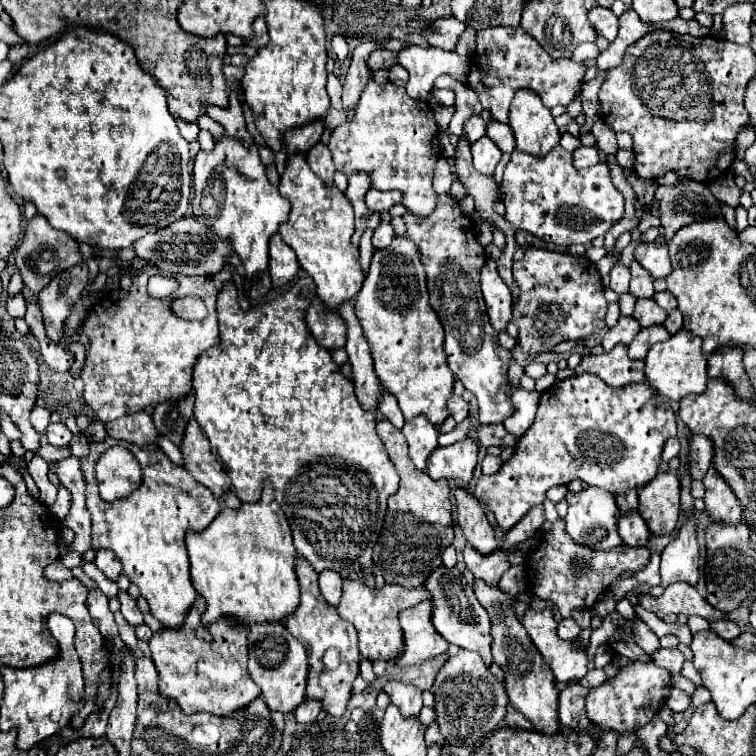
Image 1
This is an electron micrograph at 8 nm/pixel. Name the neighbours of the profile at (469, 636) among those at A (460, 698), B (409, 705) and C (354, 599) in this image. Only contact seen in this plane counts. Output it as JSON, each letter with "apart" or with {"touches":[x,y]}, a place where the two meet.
{"A":{"touches":[482,660]},"B":"apart","C":{"touches":[427,592]}}

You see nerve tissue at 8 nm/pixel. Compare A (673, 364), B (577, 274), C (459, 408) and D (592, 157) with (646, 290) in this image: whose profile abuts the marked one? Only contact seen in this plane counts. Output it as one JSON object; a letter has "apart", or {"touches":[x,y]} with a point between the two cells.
{"A":"apart","B":"apart","C":"apart","D":"apart"}

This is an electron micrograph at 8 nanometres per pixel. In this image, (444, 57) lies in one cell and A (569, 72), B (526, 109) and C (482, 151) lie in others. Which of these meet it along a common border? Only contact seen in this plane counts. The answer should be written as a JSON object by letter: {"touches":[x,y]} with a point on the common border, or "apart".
{"A":{"touches":[470,70]},"B":"apart","C":"apart"}

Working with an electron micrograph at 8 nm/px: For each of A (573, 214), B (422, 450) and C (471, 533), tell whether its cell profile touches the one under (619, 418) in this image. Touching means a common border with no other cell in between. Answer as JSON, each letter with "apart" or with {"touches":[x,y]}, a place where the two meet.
{"A":"apart","B":"apart","C":{"touches":[474,494]}}

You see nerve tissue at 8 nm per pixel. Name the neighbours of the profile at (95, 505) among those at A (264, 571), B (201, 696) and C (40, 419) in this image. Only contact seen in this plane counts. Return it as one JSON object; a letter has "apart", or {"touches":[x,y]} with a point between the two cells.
{"A":{"touches":[187,550]},"B":{"touches":[180,623]},"C":"apart"}

